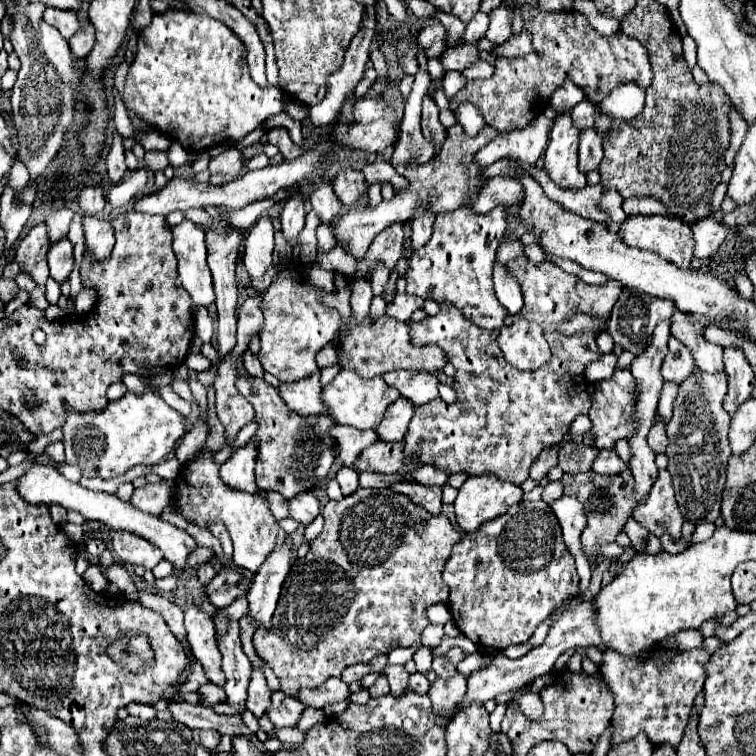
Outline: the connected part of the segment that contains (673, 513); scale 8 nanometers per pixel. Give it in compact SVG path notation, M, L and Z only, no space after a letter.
M660 470L656 482L648 492L648 498L634 508L632 516L654 536L668 532L672 540L680 538L684 516L676 504L672 478L668 470Z

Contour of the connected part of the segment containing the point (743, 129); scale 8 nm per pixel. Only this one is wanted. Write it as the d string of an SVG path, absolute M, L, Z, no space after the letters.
M733 106L730 108L729 118L731 139L729 148L724 155L724 161L727 166L733 164L735 155L739 150L748 129L746 121Z

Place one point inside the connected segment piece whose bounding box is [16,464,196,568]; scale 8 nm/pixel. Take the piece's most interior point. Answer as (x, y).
(40, 484)

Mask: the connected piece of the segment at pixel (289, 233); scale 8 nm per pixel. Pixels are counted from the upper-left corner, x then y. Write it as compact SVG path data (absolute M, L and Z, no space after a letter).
M298 194L286 202L282 214L284 214L282 216L282 234L284 234L284 238L288 238L294 244L298 234L304 228L304 218L306 218L306 212L304 212L304 206L302 206L302 200Z

